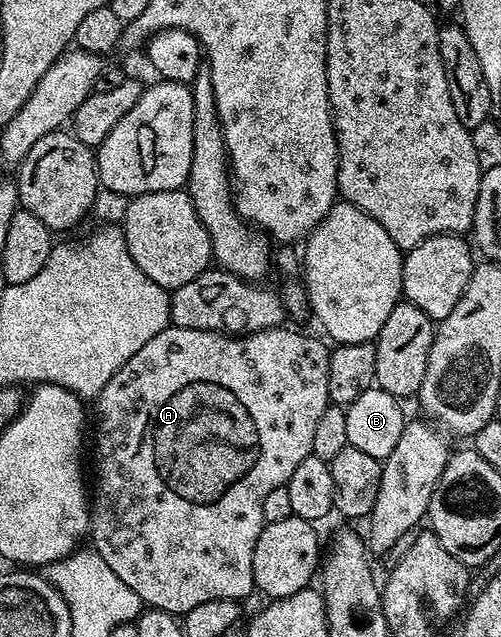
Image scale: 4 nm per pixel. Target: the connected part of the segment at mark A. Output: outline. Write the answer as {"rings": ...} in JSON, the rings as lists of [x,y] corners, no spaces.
{"rings":[[[166,326],[161,332],[157,332],[157,336],[153,336],[153,340],[149,340],[149,344],[144,344],[134,356],[129,356],[129,360],[115,373],[113,380],[109,380],[109,384],[105,384],[105,388],[101,388],[99,397],[94,399],[95,492],[93,488],[93,497],[89,502],[89,542],[93,549],[99,553],[101,560],[105,560],[105,564],[109,564],[109,568],[113,568],[113,572],[117,572],[117,576],[121,576],[121,580],[125,580],[125,584],[129,584],[129,588],[133,588],[133,592],[137,592],[137,596],[143,601],[144,607],[152,610],[164,610],[170,614],[182,616],[189,613],[193,608],[197,608],[197,604],[205,604],[209,600],[244,600],[243,598],[247,598],[250,594],[253,594],[255,590],[253,548],[257,548],[257,536],[261,536],[265,525],[261,516],[261,504],[265,501],[267,493],[273,492],[273,488],[287,485],[289,476],[293,476],[297,464],[301,464],[301,460],[305,460],[311,455],[313,432],[317,429],[317,420],[321,420],[321,412],[325,412],[325,408],[331,402],[331,397],[329,396],[329,356],[331,355],[331,350],[328,343],[322,337],[319,337],[320,339],[314,338],[311,334],[298,334],[295,330],[287,329],[257,330],[232,336],[218,330],[194,330],[193,328],[181,328],[180,326]]]}

